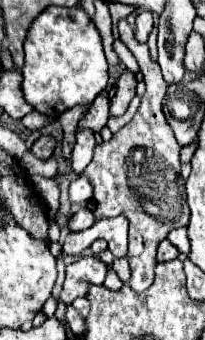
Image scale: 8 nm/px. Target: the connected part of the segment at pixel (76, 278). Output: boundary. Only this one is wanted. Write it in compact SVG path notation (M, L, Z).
M82 257L76 263L66 267L66 281L60 293L62 303L70 305L76 297L84 297L90 283L102 285L106 279L108 267L102 265L96 257Z

